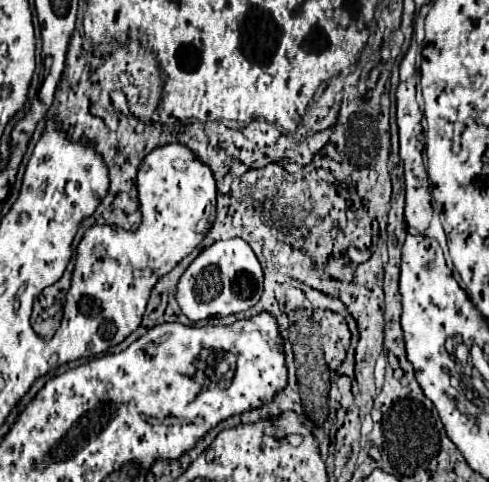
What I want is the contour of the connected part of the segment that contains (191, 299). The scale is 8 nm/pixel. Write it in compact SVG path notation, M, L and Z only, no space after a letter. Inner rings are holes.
M242 238L218 240L198 254L186 268L176 286L176 300L180 310L192 320L206 320L212 316L230 316L252 308L262 296L264 272L254 250Z

